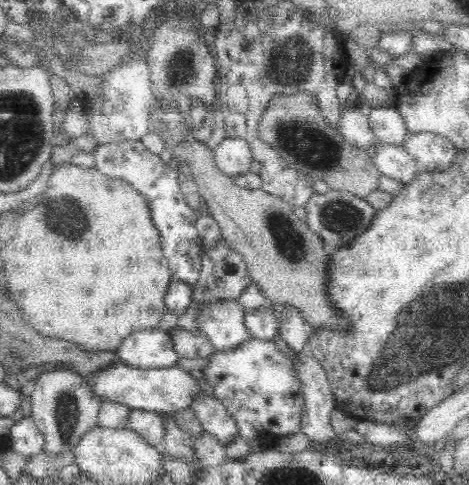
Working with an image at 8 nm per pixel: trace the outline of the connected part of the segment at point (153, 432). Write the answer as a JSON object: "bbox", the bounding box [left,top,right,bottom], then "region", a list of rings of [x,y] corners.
{"bbox":[128,409,164,448],"region":[[[131,409],[128,418],[128,428],[138,432],[152,446],[160,448],[164,442],[164,427],[163,414],[142,409]]]}

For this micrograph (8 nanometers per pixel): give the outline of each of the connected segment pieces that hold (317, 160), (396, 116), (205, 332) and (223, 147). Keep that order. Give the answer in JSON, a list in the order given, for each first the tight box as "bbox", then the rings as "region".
[{"bbox":[258,92,380,198],"region":[[[306,92],[276,95],[269,102],[258,130],[260,138],[273,148],[288,165],[314,179],[327,182],[332,190],[346,191],[366,198],[378,188],[380,172],[364,149],[344,139],[344,135],[324,119],[319,99]]]},{"bbox":[368,104,411,145],"region":[[[388,104],[373,108],[368,114],[368,122],[380,144],[402,145],[411,134],[400,111]]]},{"bbox":[198,300,252,351],"region":[[[224,300],[204,304],[198,312],[198,338],[212,343],[214,351],[236,349],[252,340],[244,324],[246,309],[238,301]]]},{"bbox":[214,136,252,175],"region":[[[226,136],[214,149],[217,167],[228,175],[239,175],[252,166],[252,151],[246,140]]]}]

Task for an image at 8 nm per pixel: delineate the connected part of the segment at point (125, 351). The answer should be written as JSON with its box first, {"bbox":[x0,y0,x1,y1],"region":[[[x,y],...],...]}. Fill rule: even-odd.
{"bbox":[116,327,180,369],"region":[[[159,327],[128,334],[116,354],[120,363],[141,369],[174,366],[180,358],[174,349],[170,332]]]}

